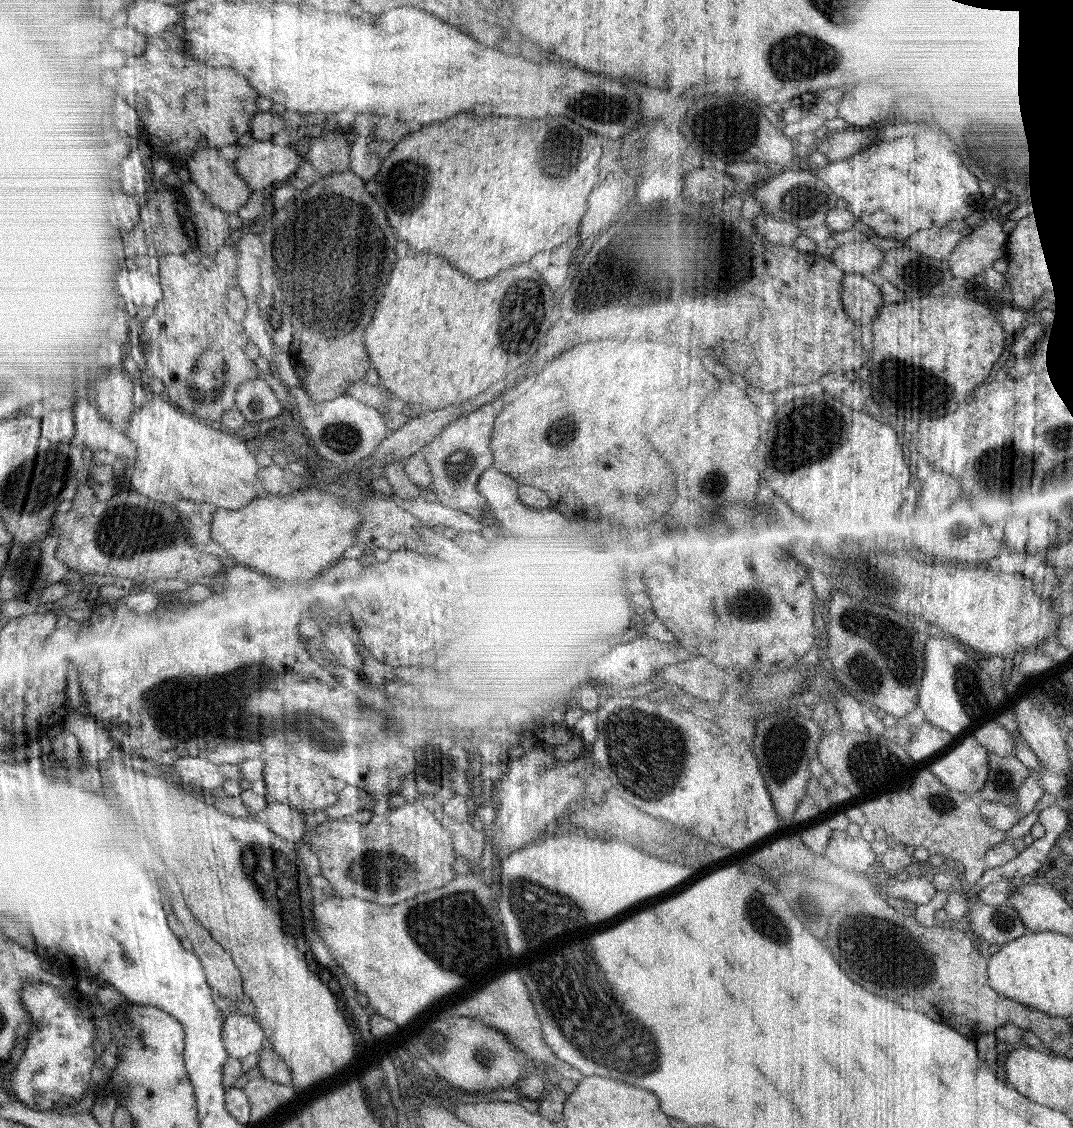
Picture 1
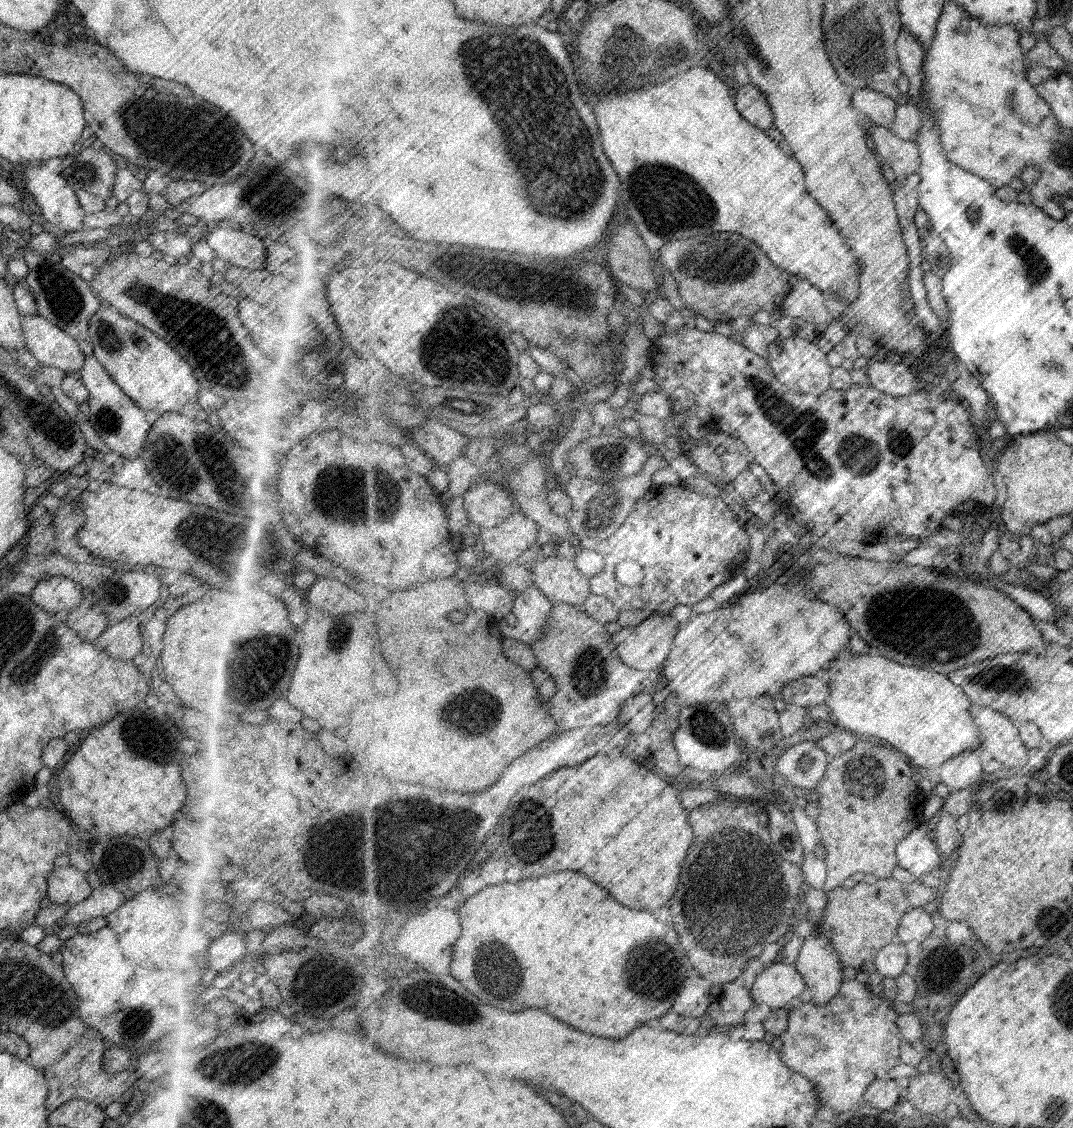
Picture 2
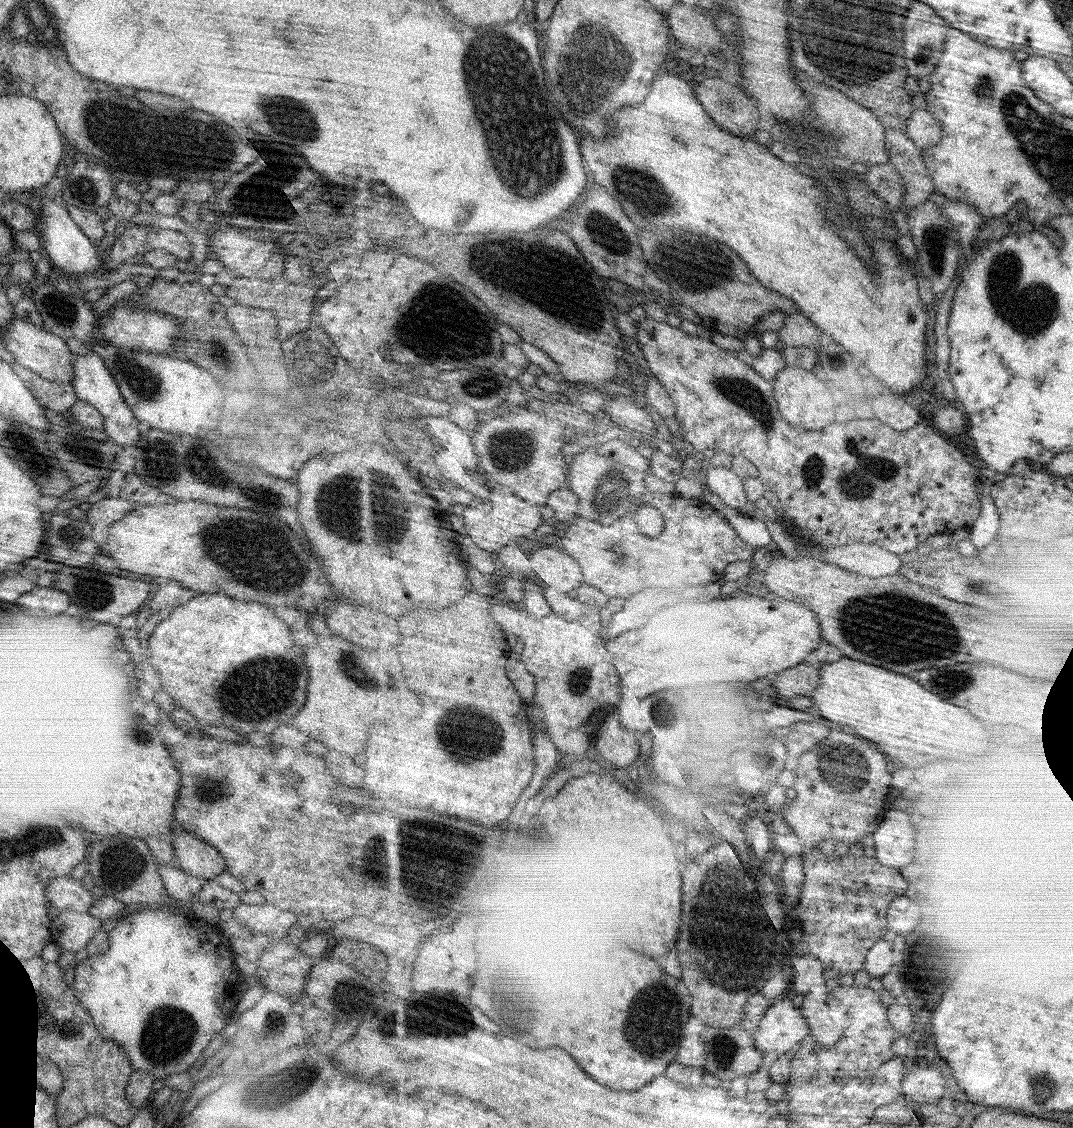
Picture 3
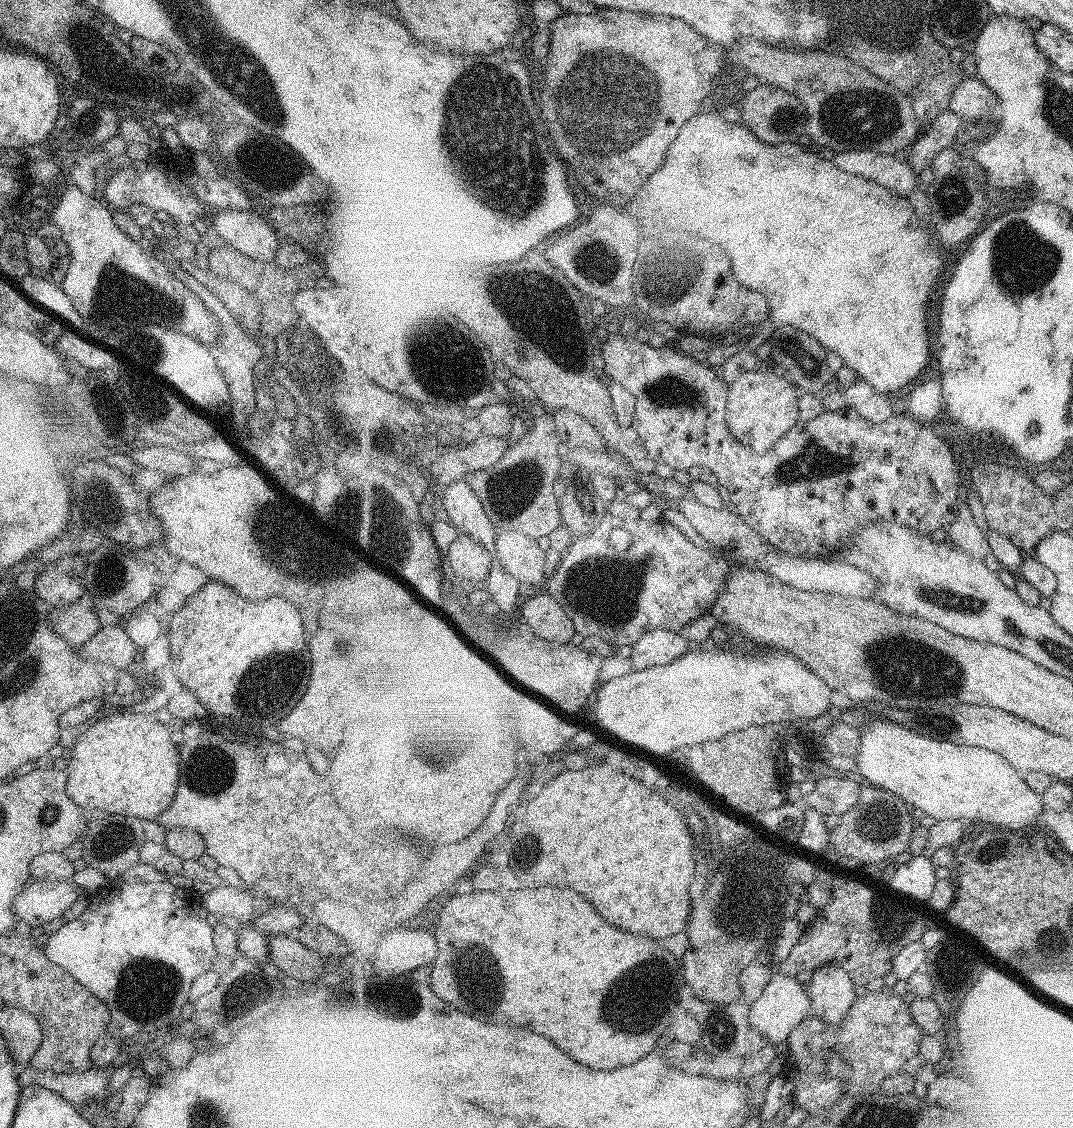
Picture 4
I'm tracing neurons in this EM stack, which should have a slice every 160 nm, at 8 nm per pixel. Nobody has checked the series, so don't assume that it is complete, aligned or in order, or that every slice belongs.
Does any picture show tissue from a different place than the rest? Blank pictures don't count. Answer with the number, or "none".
none

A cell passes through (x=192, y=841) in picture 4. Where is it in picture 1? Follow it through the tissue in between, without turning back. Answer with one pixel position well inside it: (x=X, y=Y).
(x=861, y=299)

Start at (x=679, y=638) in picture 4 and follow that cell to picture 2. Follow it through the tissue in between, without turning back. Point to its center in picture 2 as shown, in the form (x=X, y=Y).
(x=647, y=647)

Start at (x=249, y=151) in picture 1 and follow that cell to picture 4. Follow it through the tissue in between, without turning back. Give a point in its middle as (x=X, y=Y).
(x=782, y=1008)

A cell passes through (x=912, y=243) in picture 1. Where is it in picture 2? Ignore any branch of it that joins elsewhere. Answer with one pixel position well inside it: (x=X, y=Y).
(x=104, y=899)

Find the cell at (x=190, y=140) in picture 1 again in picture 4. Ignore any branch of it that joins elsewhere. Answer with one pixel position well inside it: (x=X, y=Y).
(x=878, y=1035)

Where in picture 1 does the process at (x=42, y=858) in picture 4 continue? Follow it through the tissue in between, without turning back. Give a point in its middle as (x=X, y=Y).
(x=981, y=247)

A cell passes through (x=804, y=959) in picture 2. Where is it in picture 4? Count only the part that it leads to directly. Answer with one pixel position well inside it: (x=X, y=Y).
(x=833, y=993)

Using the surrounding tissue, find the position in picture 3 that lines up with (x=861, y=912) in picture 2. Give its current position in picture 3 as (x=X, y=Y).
(x=843, y=903)

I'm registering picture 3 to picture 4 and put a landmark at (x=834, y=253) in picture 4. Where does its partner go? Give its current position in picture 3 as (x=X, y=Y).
(x=840, y=265)

